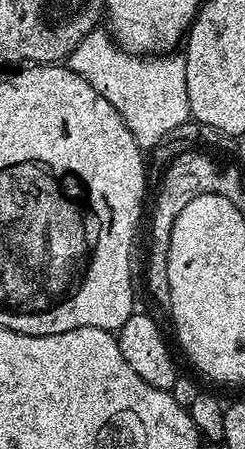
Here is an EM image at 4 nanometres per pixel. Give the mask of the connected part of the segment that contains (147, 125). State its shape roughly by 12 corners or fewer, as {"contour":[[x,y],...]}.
{"contour":[[108,29],[69,54],[149,152],[190,121],[180,53],[130,54]]}

